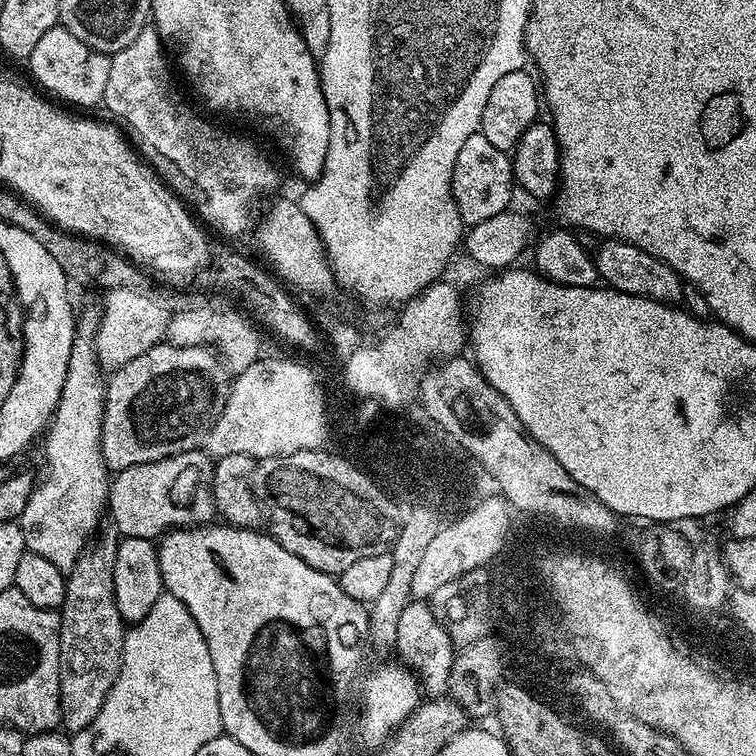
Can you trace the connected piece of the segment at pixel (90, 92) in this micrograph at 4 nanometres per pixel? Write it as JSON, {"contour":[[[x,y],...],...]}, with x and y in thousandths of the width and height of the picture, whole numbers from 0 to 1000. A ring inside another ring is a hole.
{"contour":[[[75,34],[50,53],[50,61],[45,61],[45,66],[36,74],[34,85],[42,89],[44,103],[54,111],[52,115],[60,123],[70,122],[63,124],[75,134],[86,132],[90,138],[116,143],[120,138],[131,139],[136,134],[148,82],[139,70],[114,61],[114,56],[103,56],[93,40]]]}

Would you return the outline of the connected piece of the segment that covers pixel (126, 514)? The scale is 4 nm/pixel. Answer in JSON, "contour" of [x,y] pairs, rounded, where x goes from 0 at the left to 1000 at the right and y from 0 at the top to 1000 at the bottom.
{"contour":[[[258,593],[241,601],[221,603],[204,611],[188,611],[167,622],[152,626],[143,642],[142,681],[148,683],[152,702],[164,712],[188,712],[205,716],[224,701],[235,698],[258,698],[282,692],[280,683],[287,681],[283,653],[280,652],[282,604],[274,597]]]}

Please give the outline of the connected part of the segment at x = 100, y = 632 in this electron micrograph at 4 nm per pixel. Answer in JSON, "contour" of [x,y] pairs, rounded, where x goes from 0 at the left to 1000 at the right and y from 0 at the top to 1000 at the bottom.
{"contour":[[[135,709],[111,726],[99,750],[89,758],[87,786],[82,802],[77,806],[79,951],[83,962],[95,971],[107,968],[115,958],[120,958],[130,939],[135,939],[140,918],[146,918],[151,902],[159,894],[159,877],[164,864],[167,823],[156,812],[156,796],[151,791],[151,743],[156,739],[155,710]]]}

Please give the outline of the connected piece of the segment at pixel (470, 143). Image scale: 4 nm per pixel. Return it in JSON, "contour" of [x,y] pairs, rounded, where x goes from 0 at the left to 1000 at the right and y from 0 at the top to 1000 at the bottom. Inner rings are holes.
{"contour":[[[635,173],[622,177],[622,183],[611,188],[611,198],[606,198],[606,214],[601,214],[598,231],[598,266],[603,269],[610,292],[623,299],[673,279],[677,249],[680,254],[676,205],[659,198]]]}

